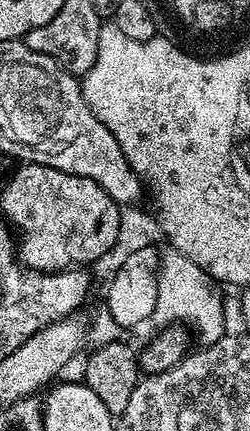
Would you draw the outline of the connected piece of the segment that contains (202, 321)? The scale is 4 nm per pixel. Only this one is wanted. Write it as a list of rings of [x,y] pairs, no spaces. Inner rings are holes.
[[[166,248],[160,252],[159,267],[157,269],[157,293],[155,299],[155,307],[151,316],[152,322],[156,322],[159,327],[171,327],[179,325],[175,323],[185,323],[191,328],[195,329],[198,339],[202,346],[215,344],[217,341],[223,339],[226,334],[225,327],[225,313],[224,313],[224,292],[220,291],[222,288],[220,284],[212,278],[207,271],[201,269],[185,257],[184,254],[177,253],[176,250]]]

